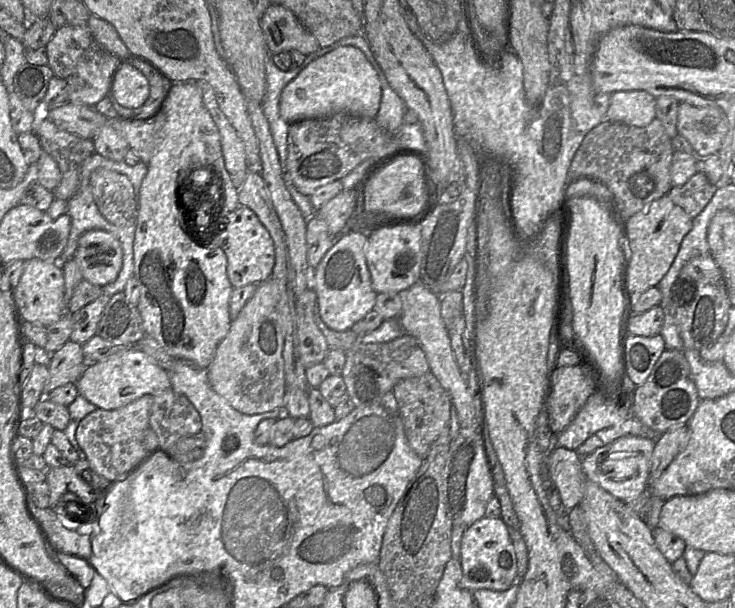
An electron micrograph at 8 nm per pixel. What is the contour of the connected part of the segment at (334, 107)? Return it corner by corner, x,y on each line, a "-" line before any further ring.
345,45
310,62
283,88
279,113
288,123
326,118
338,113
375,118
381,96
380,81
373,66
360,49

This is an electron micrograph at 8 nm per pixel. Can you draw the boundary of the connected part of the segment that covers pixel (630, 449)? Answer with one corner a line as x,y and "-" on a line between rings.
624,436
593,453
582,457
581,468
585,477
599,485
622,502
636,500
646,495
650,464
656,440
652,438

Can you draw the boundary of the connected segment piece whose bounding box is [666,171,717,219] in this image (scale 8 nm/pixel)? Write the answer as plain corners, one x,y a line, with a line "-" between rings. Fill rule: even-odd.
698,171
685,184
672,187
666,195
693,219
707,206
716,189
704,172

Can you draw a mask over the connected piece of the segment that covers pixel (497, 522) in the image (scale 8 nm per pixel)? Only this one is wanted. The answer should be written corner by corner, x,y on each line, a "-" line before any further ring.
483,517
466,528
460,547
460,563
462,567
462,585
471,592
479,589
506,591
517,576
517,559
514,546
505,522
498,518

